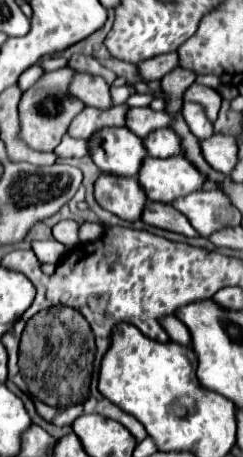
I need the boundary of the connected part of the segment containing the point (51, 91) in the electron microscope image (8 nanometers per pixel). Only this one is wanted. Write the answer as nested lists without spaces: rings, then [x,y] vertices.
[[[65,66],[61,70],[43,74],[43,78],[39,78],[39,82],[35,82],[35,86],[27,88],[21,96],[19,102],[19,138],[31,146],[33,150],[41,150],[41,152],[53,152],[55,146],[61,142],[61,138],[67,132],[67,126],[71,124],[71,120],[85,108],[85,104],[77,98],[73,98],[67,92],[67,86],[73,78],[75,70]]]

